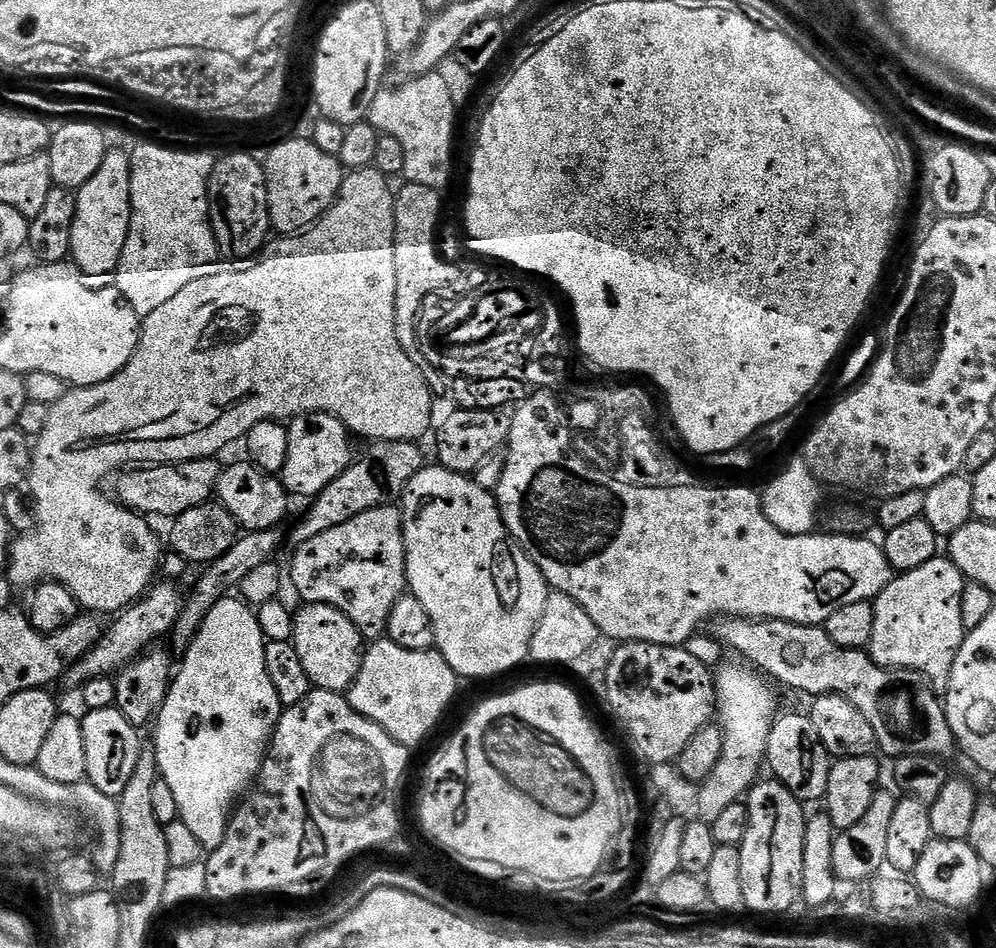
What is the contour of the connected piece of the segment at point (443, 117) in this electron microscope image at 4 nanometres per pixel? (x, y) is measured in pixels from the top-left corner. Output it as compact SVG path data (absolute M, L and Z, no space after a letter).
M440 70L405 79L401 84L385 83L380 89L370 109L372 125L402 142L402 150L406 150L405 181L444 190L454 176L452 135L456 132L458 106L451 100L450 86Z

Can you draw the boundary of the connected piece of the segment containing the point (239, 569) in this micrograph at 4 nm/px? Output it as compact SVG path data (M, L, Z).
M271 528L270 530L241 535L236 544L230 546L230 550L226 550L226 554L222 554L222 558L218 558L213 564L209 564L203 569L204 577L197 582L192 597L189 600L187 597L180 613L180 621L177 622L170 636L170 640L173 640L180 647L180 650L187 649L188 645L191 644L192 639L196 637L197 630L202 626L206 614L227 593L224 592L227 588L239 589L241 582L246 578L246 574L258 570L258 566L269 563L273 559L272 555L284 544L282 533L280 528Z

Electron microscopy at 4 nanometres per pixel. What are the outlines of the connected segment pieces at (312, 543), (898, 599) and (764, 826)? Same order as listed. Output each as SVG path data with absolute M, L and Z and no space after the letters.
M389 506L386 508L375 508L374 510L366 510L362 514L358 514L350 522L342 522L342 526L334 526L330 530L326 530L322 534L318 534L314 538L310 538L302 545L295 549L296 557L292 560L292 584L296 587L298 595L304 599L305 605L325 604L334 610L338 610L342 614L346 614L346 618L350 618L350 622L354 622L354 626L364 637L365 641L375 642L385 635L388 631L388 619L394 610L398 601L406 595L408 587L408 575L406 574L406 550L404 549L404 513L399 507Z
M940 554L926 562L926 566L901 572L892 579L872 604L874 634L867 651L873 662L885 670L917 673L932 686L947 685L952 663L966 635L962 626L965 583L958 566Z
M779 782L772 784L757 783L747 793L748 829L746 838L740 843L740 857L742 858L742 894L746 897L746 909L749 913L757 912L760 916L780 916L792 907L801 903L803 890L803 840L806 813L805 805L786 786Z

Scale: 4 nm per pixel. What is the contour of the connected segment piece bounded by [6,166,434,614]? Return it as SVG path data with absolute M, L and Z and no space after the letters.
M369 166L366 168L357 168L349 171L344 177L340 193L336 195L336 200L331 204L325 212L323 212L315 224L303 229L299 234L288 234L283 238L273 239L259 254L251 258L218 258L213 264L203 264L198 266L189 275L188 279L176 289L172 295L167 296L165 300L153 310L143 317L140 325L140 341L136 347L136 352L130 358L130 362L126 362L126 366L118 374L114 374L114 378L110 378L106 382L102 382L98 386L90 386L89 388L72 388L68 390L64 397L56 404L51 405L48 409L48 418L46 420L46 430L42 430L40 436L35 437L34 447L30 452L30 471L26 477L27 487L32 487L32 496L30 494L31 503L34 505L35 513L35 531L29 532L27 535L17 535L12 542L12 550L8 554L8 566L6 575L12 579L12 584L16 588L29 588L35 589L41 582L51 582L53 584L60 584L66 590L70 590L70 594L80 605L81 609L90 611L92 614L100 614L96 612L112 612L111 614L119 614L129 606L136 603L153 587L154 581L152 579L156 576L156 567L160 564L160 544L156 541L156 536L152 533L152 528L147 519L141 518L137 513L128 511L127 508L121 506L115 499L100 496L99 484L111 474L115 468L123 469L125 466L175 466L178 464L185 464L191 460L206 460L209 458L219 457L220 451L223 448L231 446L235 440L243 441L247 437L248 432L254 426L258 426L267 420L278 420L281 422L291 422L298 416L309 416L311 412L325 412L334 418L338 418L348 427L349 433L353 437L365 436L368 442L375 442L378 440L411 440L413 442L423 441L423 436L427 434L428 427L432 424L432 400L434 400L434 393L430 390L428 385L428 376L425 369L421 365L415 364L410 358L410 354L406 354L406 350L402 350L402 346L398 343L398 330L394 322L394 246L396 245L396 225L398 217L396 215L396 197L394 195L394 188L391 188L389 177L385 176L379 167Z

